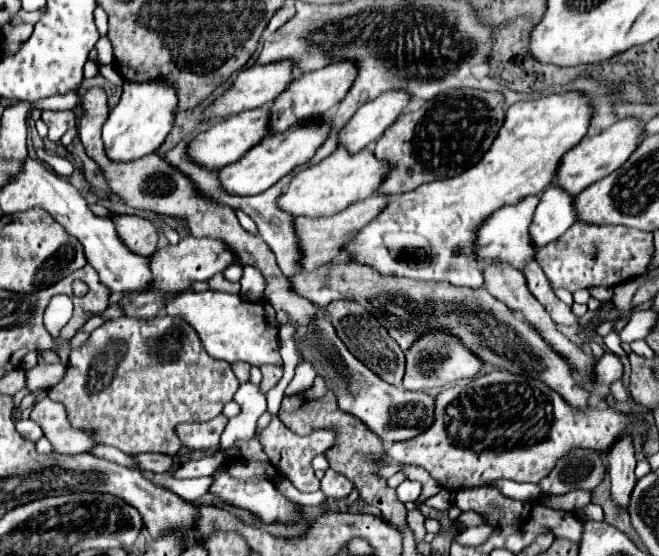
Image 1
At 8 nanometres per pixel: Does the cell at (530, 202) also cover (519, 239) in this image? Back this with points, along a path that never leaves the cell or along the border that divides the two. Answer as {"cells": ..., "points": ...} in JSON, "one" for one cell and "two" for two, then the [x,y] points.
{"cells":"one","points":[[512,223]]}

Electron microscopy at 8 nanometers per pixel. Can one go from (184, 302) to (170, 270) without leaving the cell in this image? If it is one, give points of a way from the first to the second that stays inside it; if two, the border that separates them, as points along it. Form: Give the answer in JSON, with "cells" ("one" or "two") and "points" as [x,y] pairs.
{"cells":"two","points":[[164,314],[165,301],[170,296],[174,296],[174,294],[179,294],[180,292],[186,291],[190,288]]}

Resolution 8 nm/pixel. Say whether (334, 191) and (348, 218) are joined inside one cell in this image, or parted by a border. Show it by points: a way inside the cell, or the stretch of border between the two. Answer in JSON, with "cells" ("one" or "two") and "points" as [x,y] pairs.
{"cells":"two","points":[[296,216],[317,218],[332,215],[347,209],[347,207],[359,201],[367,200],[369,197],[378,194]]}

